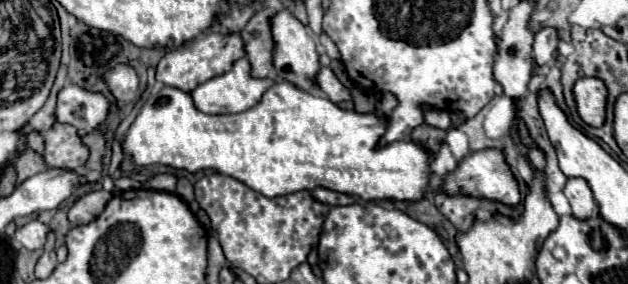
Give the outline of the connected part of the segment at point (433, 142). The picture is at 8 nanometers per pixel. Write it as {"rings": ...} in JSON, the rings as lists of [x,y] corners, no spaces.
{"rings":[[[423,123],[413,131],[411,139],[421,143],[423,147],[427,147],[433,155],[437,155],[437,151],[439,151],[439,131],[441,131],[441,141],[443,141],[443,137],[445,137],[443,129],[437,129],[437,127],[431,127],[431,125]]]}

